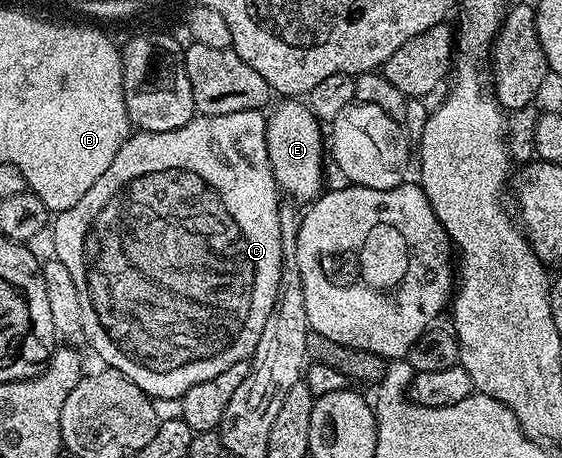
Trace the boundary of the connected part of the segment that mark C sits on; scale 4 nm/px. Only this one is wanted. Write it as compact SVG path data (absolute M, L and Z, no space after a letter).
M244 110L236 114L216 114L215 116L198 114L195 115L194 119L189 120L187 124L180 126L180 130L168 130L167 132L143 132L138 130L127 136L124 146L120 146L116 158L112 158L112 166L108 166L108 170L104 170L104 174L100 174L100 178L96 178L96 186L92 186L92 190L88 190L88 194L84 194L84 198L80 198L80 202L76 202L76 206L57 213L52 220L52 232L54 228L53 255L60 262L64 262L64 266L68 266L68 274L72 274L72 279L76 282L76 290L80 297L81 339L90 343L91 350L103 360L101 363L105 367L115 368L120 371L121 374L126 375L140 390L146 392L153 399L181 398L188 390L192 390L192 386L197 386L199 382L208 382L208 378L216 378L216 374L228 370L228 366L236 366L236 362L241 360L249 361L256 350L256 342L260 342L260 333L264 331L264 322L268 322L268 314L272 314L272 306L276 302L276 294L280 286L282 243L280 242L279 203L280 189L278 183L274 181L272 166L268 158L266 116L259 110Z

